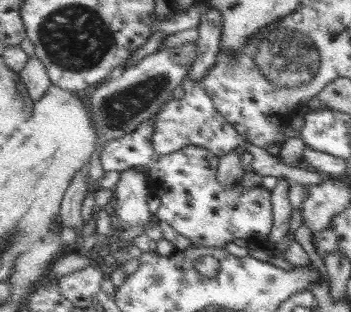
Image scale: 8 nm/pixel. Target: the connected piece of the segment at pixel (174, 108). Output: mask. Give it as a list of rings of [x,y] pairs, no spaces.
[[[188,74],[184,78],[184,84],[182,84],[182,98],[180,100],[168,100],[152,118],[154,118],[154,128],[152,128],[152,138],[150,138],[150,144],[152,144],[152,150],[156,156],[168,156],[172,152],[178,152],[182,148],[188,148],[188,146],[200,146],[204,150],[208,150],[212,156],[216,156],[216,160],[220,160],[220,156],[226,156],[230,154],[234,148],[244,148],[248,154],[252,154],[252,164],[250,164],[250,170],[254,174],[260,174],[262,178],[264,176],[284,176],[288,180],[288,188],[294,188],[298,184],[302,186],[316,186],[322,182],[322,178],[318,176],[316,170],[310,170],[306,166],[284,166],[280,162],[276,162],[276,158],[272,154],[268,154],[264,148],[260,146],[254,146],[250,142],[246,142],[244,136],[240,136],[232,124],[228,124],[214,108],[210,96],[192,80],[188,80]]]

